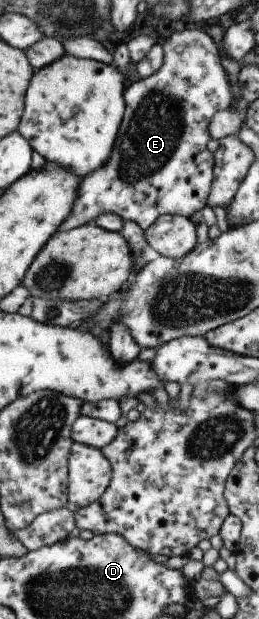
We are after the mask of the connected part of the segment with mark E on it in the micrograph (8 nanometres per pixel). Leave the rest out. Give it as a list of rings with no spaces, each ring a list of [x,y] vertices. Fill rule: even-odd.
[[[169,28],[163,34],[163,40],[162,65],[151,76],[126,85],[123,91],[124,115],[110,155],[100,167],[81,179],[74,205],[58,230],[94,222],[100,214],[116,214],[124,222],[134,222],[145,230],[161,215],[193,219],[194,214],[204,207],[213,178],[213,154],[206,149],[206,142],[211,139],[209,119],[216,110],[229,109],[231,89],[216,44],[202,29]]]

